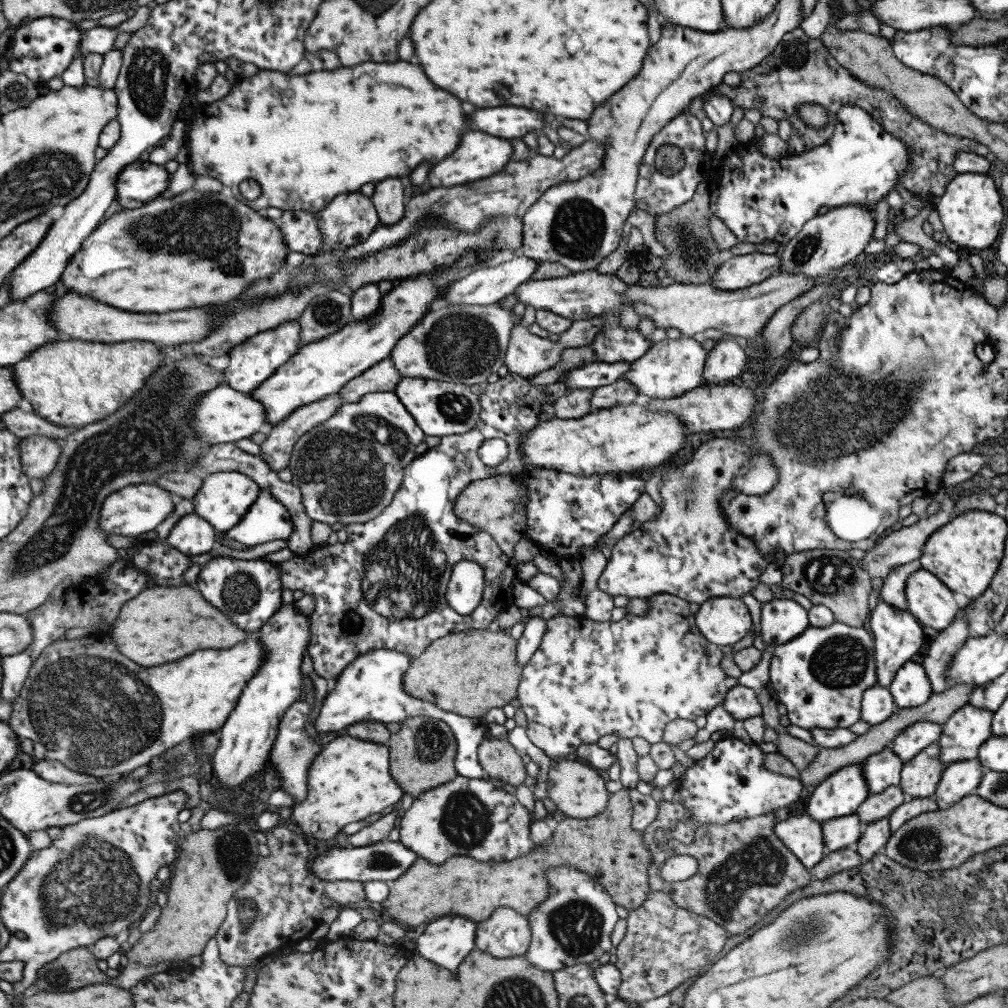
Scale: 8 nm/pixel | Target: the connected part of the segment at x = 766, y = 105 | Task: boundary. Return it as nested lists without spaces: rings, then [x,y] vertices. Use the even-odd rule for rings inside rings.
[[[800,27],[794,28],[782,37],[773,51],[763,58],[750,70],[741,72],[742,83],[739,87],[732,88],[724,82],[714,86],[714,89],[704,92],[702,96],[695,98],[682,113],[692,113],[696,116],[703,115],[703,102],[712,93],[722,93],[732,99],[735,107],[741,106],[744,110],[758,109],[761,117],[768,116],[774,120],[788,119],[791,128],[798,131],[804,142],[805,150],[812,150],[822,146],[825,140],[825,129],[812,129],[797,113],[799,106],[805,102],[819,104],[827,110],[828,124],[836,122],[836,110],[846,105],[862,107],[872,119],[880,123],[880,126],[888,133],[894,134],[896,139],[902,141],[908,147],[908,153],[912,153],[912,166],[908,168],[908,174],[902,176],[902,186],[917,196],[941,197],[945,188],[958,176],[954,171],[954,160],[958,152],[972,152],[982,157],[989,153],[988,148],[982,146],[967,146],[968,140],[962,135],[951,135],[943,130],[932,128],[928,122],[916,118],[900,101],[893,97],[887,90],[868,86],[853,76],[853,74],[840,66],[835,58],[828,52],[821,39],[809,39]]]

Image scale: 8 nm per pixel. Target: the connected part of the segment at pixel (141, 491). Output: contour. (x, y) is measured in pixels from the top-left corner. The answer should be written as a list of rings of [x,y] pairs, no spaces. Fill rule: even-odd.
[[[156,484],[130,485],[112,492],[103,500],[99,516],[99,528],[107,534],[120,534],[120,536],[137,537],[154,530],[158,524],[164,522],[174,510],[177,497],[160,488]]]

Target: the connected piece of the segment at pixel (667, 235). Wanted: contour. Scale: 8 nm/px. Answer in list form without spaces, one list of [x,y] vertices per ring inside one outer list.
[[[709,178],[702,179],[695,193],[685,204],[676,206],[668,214],[662,214],[655,220],[655,238],[662,243],[668,255],[661,256],[664,270],[676,283],[702,285],[710,283],[712,275],[726,258],[709,229],[711,194]]]

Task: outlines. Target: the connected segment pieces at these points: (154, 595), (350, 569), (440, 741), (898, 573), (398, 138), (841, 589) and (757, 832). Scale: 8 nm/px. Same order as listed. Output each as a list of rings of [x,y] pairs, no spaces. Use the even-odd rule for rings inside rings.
[[[156,586],[144,590],[122,606],[114,624],[114,640],[118,650],[142,666],[174,662],[196,650],[228,650],[228,646],[236,646],[248,635],[230,624],[230,620],[210,602],[206,602],[198,590],[188,586]]]
[[[508,373],[505,376],[500,377],[494,383],[488,383],[486,391],[479,396],[479,403],[481,404],[481,411],[479,415],[479,422],[476,426],[459,434],[457,436],[442,437],[440,444],[437,447],[430,447],[424,453],[417,455],[417,457],[410,462],[406,469],[404,469],[404,478],[399,489],[394,493],[392,502],[382,512],[365,523],[354,523],[345,525],[344,529],[347,532],[347,541],[343,543],[335,543],[334,545],[329,544],[315,544],[314,548],[305,553],[303,556],[295,555],[290,560],[278,563],[278,568],[281,572],[281,583],[283,589],[288,590],[303,590],[305,594],[312,594],[316,598],[316,609],[308,616],[308,630],[310,630],[310,641],[308,641],[308,653],[314,663],[313,667],[318,676],[325,678],[326,681],[331,684],[336,680],[339,674],[344,670],[346,665],[350,665],[350,662],[354,662],[358,656],[366,654],[372,650],[387,649],[396,650],[408,653],[408,657],[416,659],[421,656],[434,640],[444,638],[450,634],[466,631],[467,629],[487,629],[489,624],[494,621],[497,614],[500,614],[504,609],[513,605],[514,595],[513,586],[518,582],[515,575],[516,562],[510,559],[509,556],[504,554],[504,551],[498,546],[498,543],[494,540],[494,537],[489,532],[481,531],[478,527],[467,523],[466,521],[460,520],[456,514],[454,514],[455,500],[460,496],[460,493],[475,480],[485,479],[493,477],[498,474],[508,474],[524,468],[525,460],[523,460],[523,452],[521,452],[521,438],[536,424],[540,422],[540,406],[542,405],[543,389],[540,385],[532,385],[528,382],[527,378],[514,373]],[[491,438],[501,438],[508,445],[509,456],[506,460],[503,460],[498,466],[486,466],[481,460],[478,454],[478,449],[485,440]],[[460,560],[472,560],[477,562],[484,569],[484,590],[482,600],[480,604],[468,615],[464,616],[459,612],[456,612],[449,604],[446,598],[448,583],[451,577],[452,567]],[[378,614],[380,617],[388,618],[389,622],[394,622],[392,628],[388,630],[390,636],[378,636],[378,622],[370,622],[370,620],[378,620]]]
[[[428,716],[408,717],[401,723],[400,731],[391,734],[387,744],[390,752],[390,774],[402,787],[404,793],[416,797],[426,790],[454,780],[459,775],[454,768],[456,754],[458,754],[454,733],[445,722],[437,718],[430,718]]]
[[[913,560],[906,564],[893,568],[883,579],[881,589],[882,601],[886,601],[890,606],[898,610],[907,610],[908,603],[905,595],[905,588],[908,577],[921,569],[921,562]]]
[[[363,62],[351,67],[338,66],[333,71],[327,69],[318,70],[302,75],[258,70],[253,76],[236,80],[232,84],[230,92],[224,98],[211,104],[199,106],[197,111],[194,112],[187,129],[186,144],[190,148],[188,163],[193,165],[194,174],[198,177],[210,176],[210,178],[216,178],[216,180],[220,181],[226,191],[231,193],[233,198],[240,201],[240,203],[242,202],[242,195],[238,189],[240,183],[250,179],[254,180],[261,188],[260,196],[255,201],[250,202],[250,207],[256,212],[266,210],[266,208],[278,208],[283,212],[304,210],[315,214],[320,212],[320,210],[324,210],[339,194],[357,192],[365,184],[373,183],[376,185],[389,177],[400,179],[405,175],[410,176],[420,162],[430,162],[430,166],[434,166],[436,162],[440,162],[448,154],[452,154],[452,150],[456,150],[456,146],[460,144],[460,138],[462,138],[462,128],[466,124],[468,124],[468,120],[466,120],[466,114],[462,110],[462,102],[456,96],[436,88],[426,78],[422,68],[414,66],[410,62]]]
[[[810,549],[792,553],[780,564],[780,570],[783,574],[780,589],[803,594],[814,605],[827,606],[834,613],[836,622],[863,627],[869,619],[868,594],[872,592],[872,578],[848,551]]]
[[[678,798],[673,801],[662,800],[659,802],[659,811],[656,818],[643,830],[643,845],[647,847],[651,856],[651,865],[648,865],[650,890],[661,890],[666,895],[672,895],[674,901],[680,908],[692,911],[723,926],[730,935],[739,935],[746,930],[753,932],[757,928],[768,926],[776,915],[774,909],[780,905],[793,890],[804,888],[810,881],[808,869],[798,860],[797,856],[776,836],[775,824],[778,819],[776,812],[766,813],[754,818],[745,818],[732,821],[725,825],[708,823],[695,828],[695,840],[690,844],[681,843],[679,840],[670,839],[664,845],[658,845],[654,834],[656,830],[674,830],[679,822],[689,818],[689,810]],[[673,855],[693,856],[698,861],[698,870],[688,880],[682,882],[666,882],[659,875],[659,870],[664,861]]]

